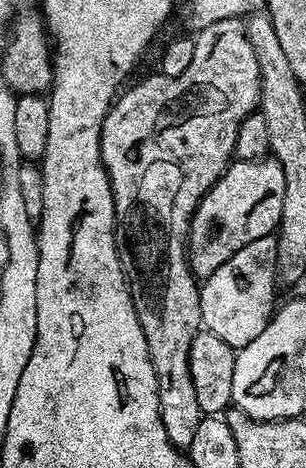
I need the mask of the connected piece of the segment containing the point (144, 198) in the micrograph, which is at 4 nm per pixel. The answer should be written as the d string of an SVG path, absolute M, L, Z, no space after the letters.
M240 19L211 22L211 26L196 33L193 45L195 54L183 74L154 74L131 88L126 87L109 108L101 127L101 161L109 175L117 219L113 223L117 257L139 326L143 326L143 338L147 338L147 350L159 390L159 418L163 418L163 430L167 430L169 441L182 450L191 446L203 415L195 386L191 386L189 365L191 342L203 328L199 280L190 270L187 259L189 223L199 202L234 159L239 126L243 126L250 114L258 111L261 102L259 62Z

